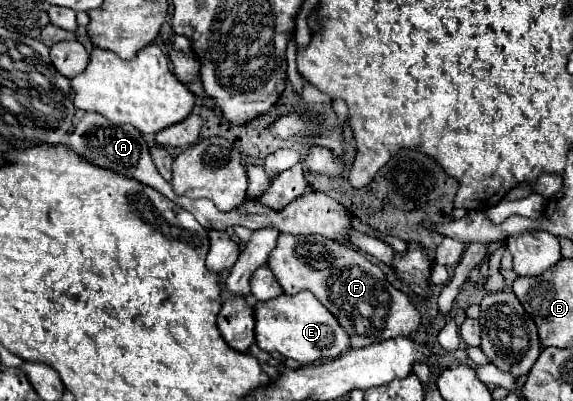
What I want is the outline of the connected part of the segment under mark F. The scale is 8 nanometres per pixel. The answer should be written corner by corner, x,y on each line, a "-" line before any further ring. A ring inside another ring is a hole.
279,235
267,265
285,293
293,295
309,289
327,307
349,335
351,349
363,349
393,337
411,339
421,327
421,315
409,295
395,289
377,265
349,245
323,239
321,235

